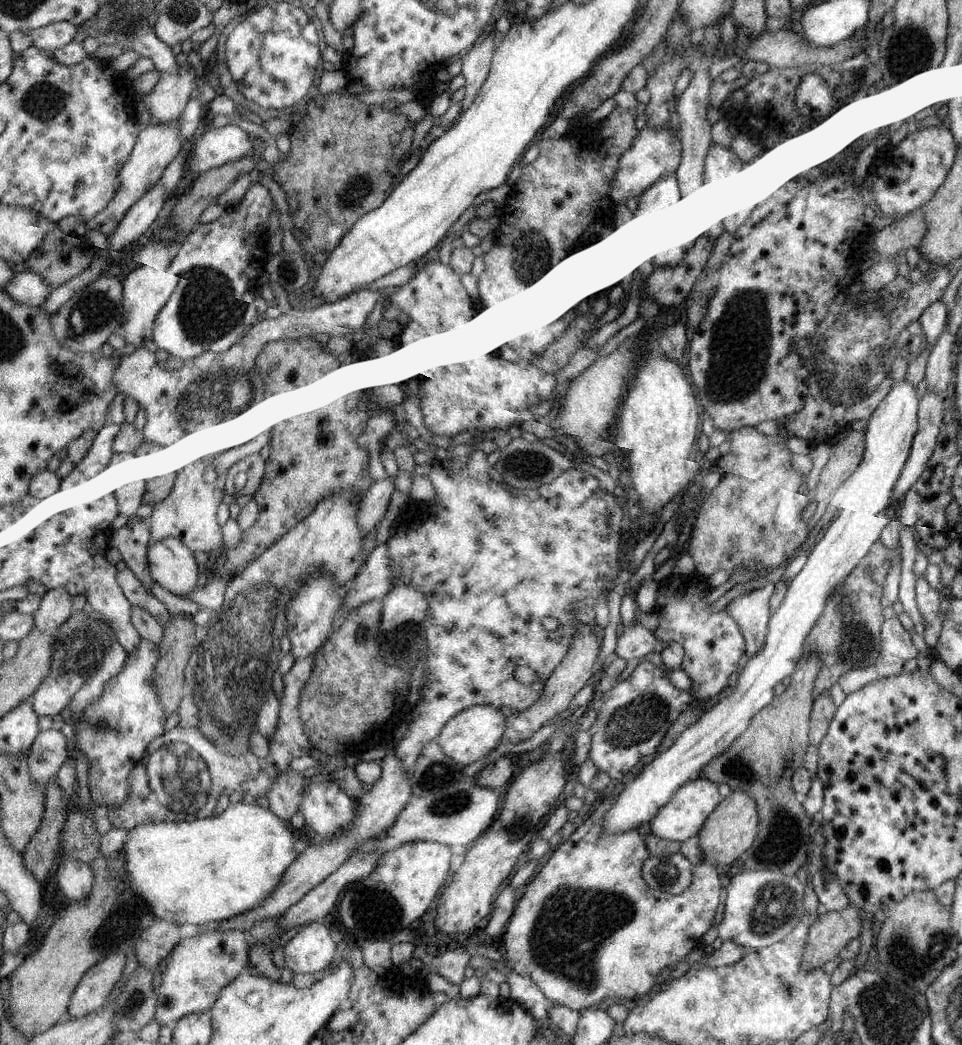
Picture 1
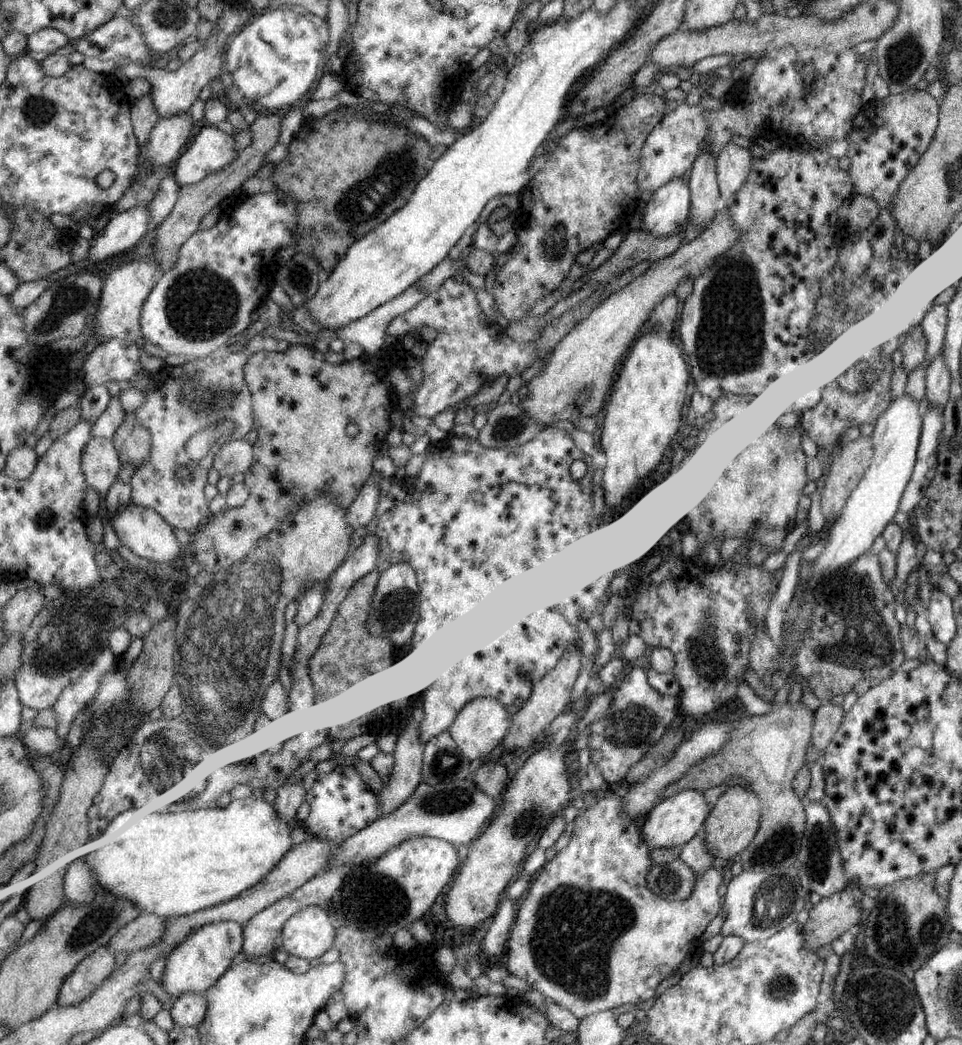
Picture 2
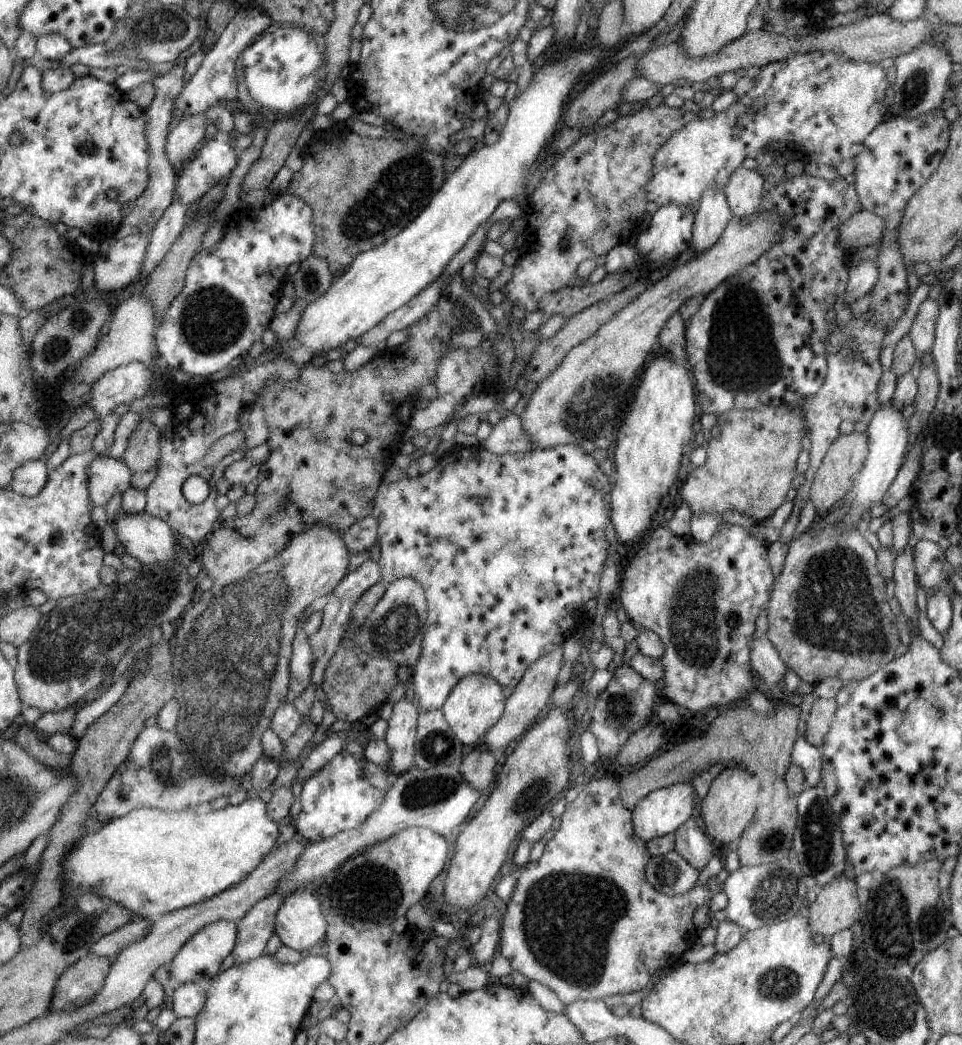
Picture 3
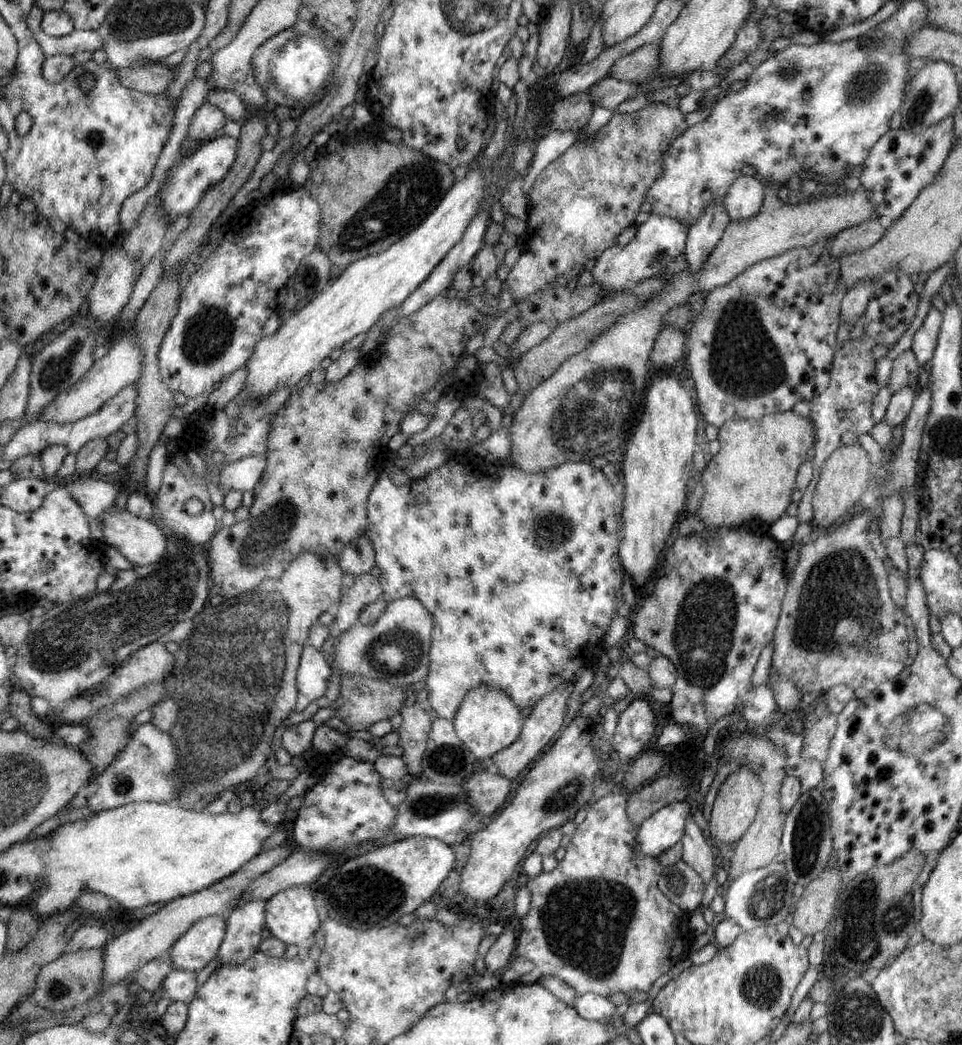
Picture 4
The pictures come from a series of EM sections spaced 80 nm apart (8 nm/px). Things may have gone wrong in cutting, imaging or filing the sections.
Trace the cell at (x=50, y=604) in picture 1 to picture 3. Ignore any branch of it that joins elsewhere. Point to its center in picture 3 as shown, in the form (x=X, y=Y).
(x=16, y=627)

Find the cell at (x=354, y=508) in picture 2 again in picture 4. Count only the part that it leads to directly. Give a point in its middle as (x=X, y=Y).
(x=361, y=556)

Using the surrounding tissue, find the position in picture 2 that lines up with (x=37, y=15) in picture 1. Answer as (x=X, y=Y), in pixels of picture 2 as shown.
(x=30, y=27)

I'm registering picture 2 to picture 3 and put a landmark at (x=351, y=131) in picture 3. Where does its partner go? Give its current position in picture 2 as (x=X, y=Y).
(x=341, y=116)

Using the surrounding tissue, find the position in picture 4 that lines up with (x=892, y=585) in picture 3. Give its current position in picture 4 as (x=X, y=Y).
(x=902, y=593)

